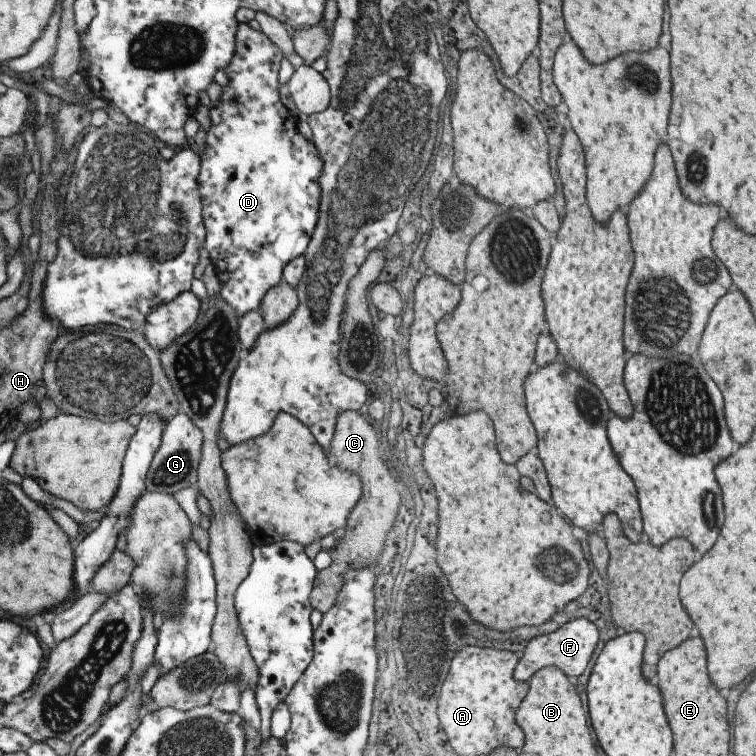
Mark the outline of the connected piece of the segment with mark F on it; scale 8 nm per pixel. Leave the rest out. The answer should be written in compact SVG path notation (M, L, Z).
M586 618L569 620L563 626L558 626L555 632L542 634L529 640L522 655L518 658L512 677L516 681L525 682L541 668L552 666L564 672L565 676L574 681L585 670L598 640L598 630L592 622L589 622Z

